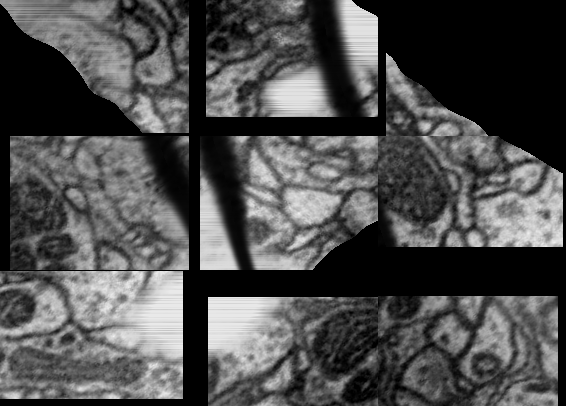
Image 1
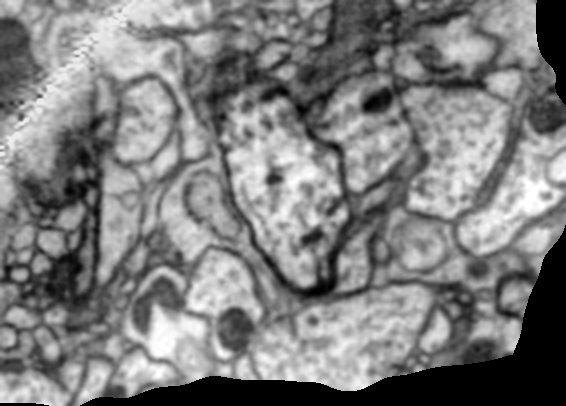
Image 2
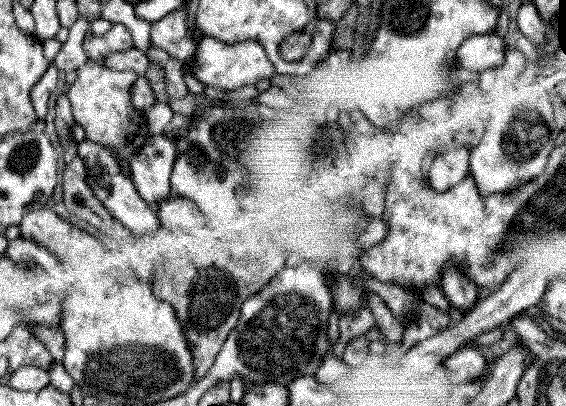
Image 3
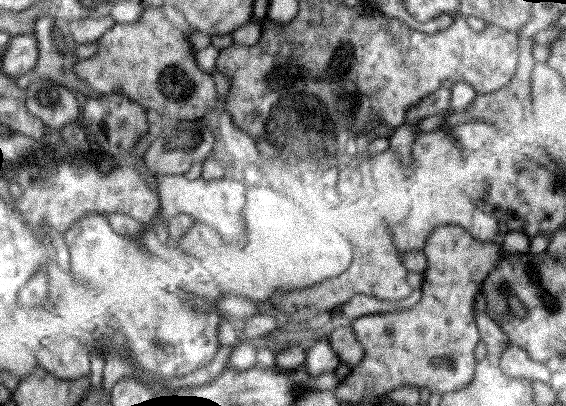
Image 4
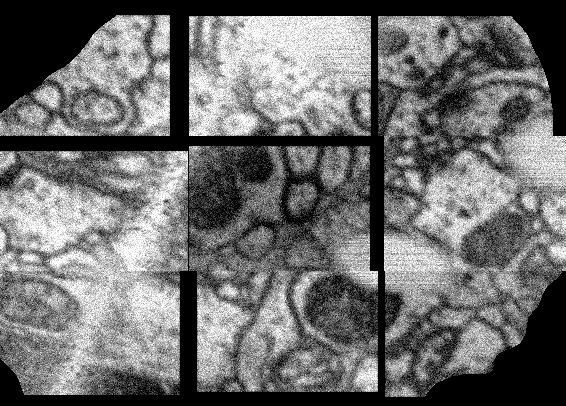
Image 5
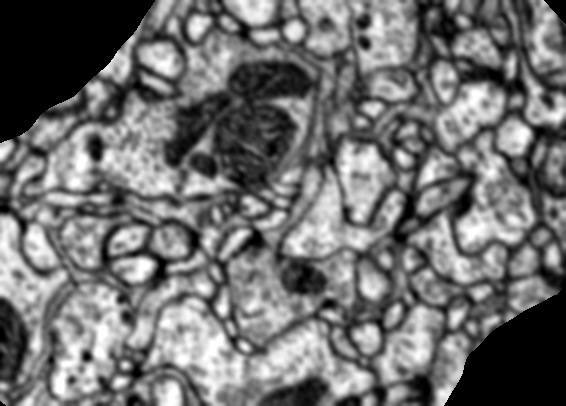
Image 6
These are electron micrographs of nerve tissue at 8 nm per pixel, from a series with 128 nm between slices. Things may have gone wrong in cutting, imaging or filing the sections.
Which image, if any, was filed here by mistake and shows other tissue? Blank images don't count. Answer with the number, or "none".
2

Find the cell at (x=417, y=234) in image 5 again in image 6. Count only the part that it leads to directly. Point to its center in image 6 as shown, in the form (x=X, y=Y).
(x=270, y=293)

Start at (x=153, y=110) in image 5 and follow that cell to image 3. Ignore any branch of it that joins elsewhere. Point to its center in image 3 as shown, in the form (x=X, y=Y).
(x=228, y=68)

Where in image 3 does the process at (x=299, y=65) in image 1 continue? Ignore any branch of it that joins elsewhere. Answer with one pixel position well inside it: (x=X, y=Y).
(x=348, y=252)

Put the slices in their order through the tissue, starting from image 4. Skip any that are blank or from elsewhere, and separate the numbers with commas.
4, 6, 1, 3, 5

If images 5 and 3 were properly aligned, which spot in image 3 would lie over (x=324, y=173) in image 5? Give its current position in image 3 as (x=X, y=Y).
(x=162, y=224)

